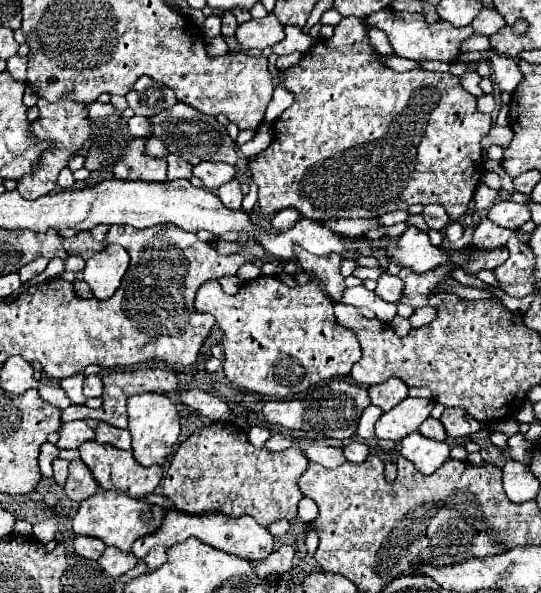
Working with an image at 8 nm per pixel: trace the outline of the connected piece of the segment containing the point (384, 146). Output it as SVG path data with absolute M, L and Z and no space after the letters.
M344 17L336 27L334 35L330 39L320 39L316 41L300 59L298 65L290 67L284 71L284 85L294 93L294 105L286 109L276 121L274 121L274 139L272 145L262 151L258 161L252 165L252 177L258 185L258 205L264 215L274 215L280 209L294 207L298 209L304 217L308 219L370 219L370 217L382 217L384 213L396 211L396 209L408 209L414 203L430 205L438 203L442 205L450 219L456 221L468 211L468 203L480 183L480 177L484 175L484 163L482 163L482 147L480 141L482 137L490 131L492 127L492 117L488 113L480 113L476 107L476 97L470 95L468 91L462 89L460 79L450 73L430 73L424 69L414 69L414 71L404 71L396 73L388 67L384 67L378 57L374 57L376 51L368 43L366 37L366 25L358 17Z

